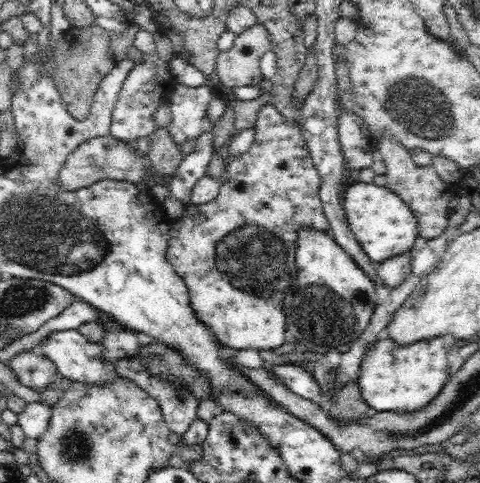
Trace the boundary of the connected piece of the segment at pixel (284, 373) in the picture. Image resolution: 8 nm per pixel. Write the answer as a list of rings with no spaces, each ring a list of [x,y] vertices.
[[[272,362],[268,366],[268,371],[276,373],[292,393],[298,394],[302,398],[312,401],[323,392],[320,384],[313,377],[313,374],[307,371],[304,363],[280,364]]]

